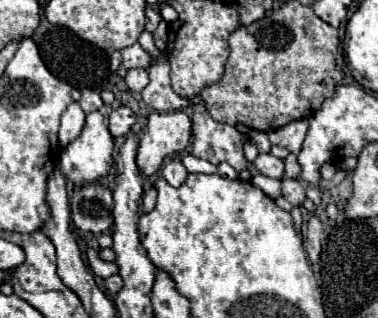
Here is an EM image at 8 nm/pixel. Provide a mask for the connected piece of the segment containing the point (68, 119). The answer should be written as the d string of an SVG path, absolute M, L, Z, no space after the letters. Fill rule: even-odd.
M72 102L64 114L62 114L62 122L60 122L60 132L58 132L58 138L60 138L60 146L66 148L82 130L84 126L84 112L80 108L78 102Z

